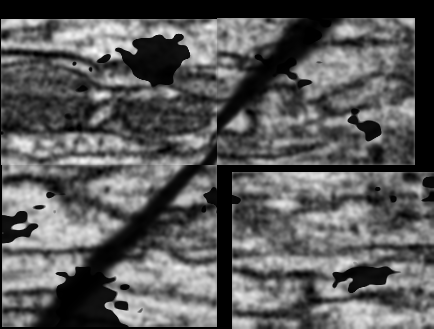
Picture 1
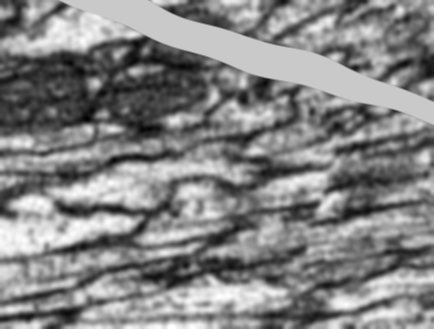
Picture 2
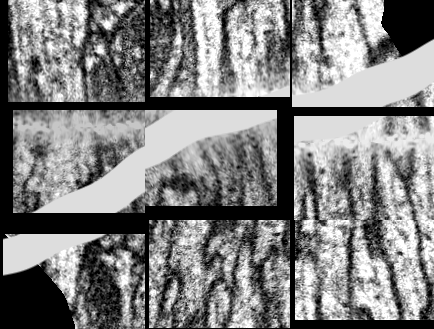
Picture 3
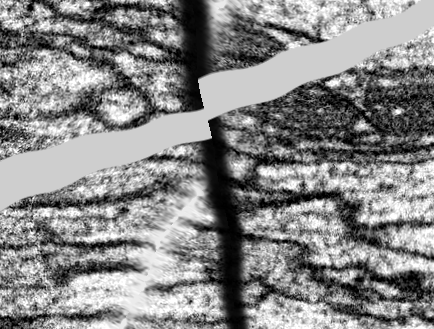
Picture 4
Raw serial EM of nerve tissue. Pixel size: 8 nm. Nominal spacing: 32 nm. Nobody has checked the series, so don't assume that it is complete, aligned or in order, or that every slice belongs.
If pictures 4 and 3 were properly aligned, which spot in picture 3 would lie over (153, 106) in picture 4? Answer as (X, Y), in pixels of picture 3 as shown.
(219, 272)

